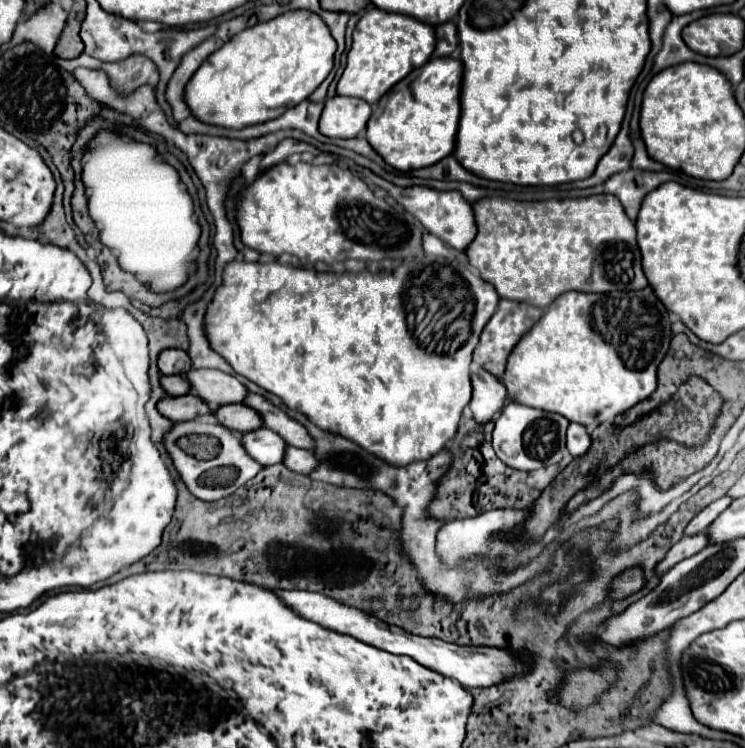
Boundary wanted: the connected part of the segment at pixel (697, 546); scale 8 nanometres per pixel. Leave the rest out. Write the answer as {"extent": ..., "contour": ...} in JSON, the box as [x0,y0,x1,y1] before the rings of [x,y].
{"extent":[654,533,708,575],"contour":[[[698,533],[698,535],[694,535],[694,537],[684,537],[684,539],[680,539],[680,541],[666,553],[666,557],[654,567],[654,573],[656,573],[656,575],[662,575],[664,571],[672,569],[678,561],[682,561],[682,559],[686,559],[686,557],[702,551],[706,545],[708,545],[706,533]]]}

